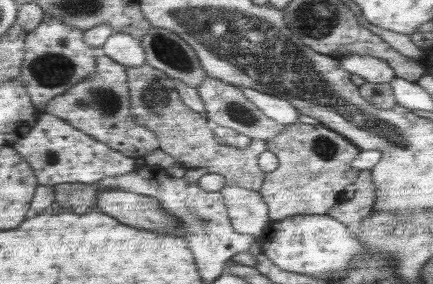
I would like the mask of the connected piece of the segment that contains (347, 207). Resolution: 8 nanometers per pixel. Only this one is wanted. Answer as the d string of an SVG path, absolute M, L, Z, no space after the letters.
M360 170L357 180L346 187L343 198L326 214L346 225L360 221L372 212L376 192L376 186L371 178L371 170Z

